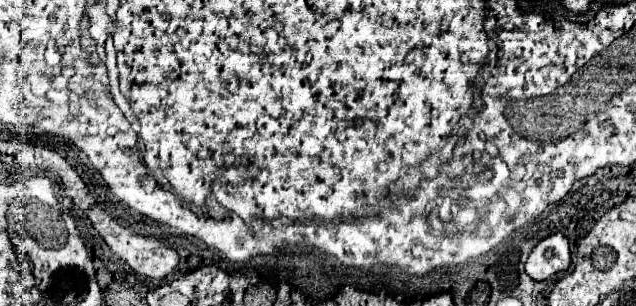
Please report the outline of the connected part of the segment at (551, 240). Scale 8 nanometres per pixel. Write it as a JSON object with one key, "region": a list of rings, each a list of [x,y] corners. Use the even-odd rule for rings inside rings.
{"region":[[[556,232],[536,244],[526,262],[526,272],[534,280],[546,280],[556,272],[566,270],[568,266],[570,266],[568,238]]]}

